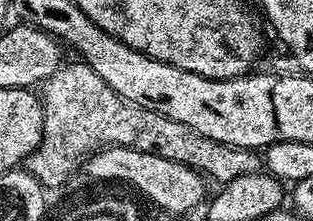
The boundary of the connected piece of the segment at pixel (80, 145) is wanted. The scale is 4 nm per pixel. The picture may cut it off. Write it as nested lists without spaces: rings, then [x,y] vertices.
[[[74,60],[70,66],[63,65],[56,75],[43,83],[42,105],[44,107],[44,131],[38,148],[26,160],[26,169],[39,180],[41,186],[60,186],[76,169],[85,165],[93,152],[106,146],[125,146],[142,152],[186,164],[191,170],[210,177],[216,184],[238,180],[240,176],[257,173],[262,158],[257,151],[241,146],[218,144],[178,120],[170,120],[153,110],[122,100],[102,76],[98,76],[85,62]]]

